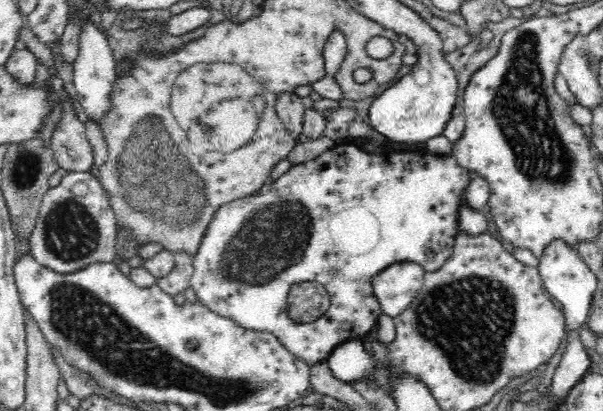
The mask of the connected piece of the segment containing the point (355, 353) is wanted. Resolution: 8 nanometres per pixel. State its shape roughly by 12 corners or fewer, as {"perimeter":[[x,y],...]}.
{"perimeter":[[361,340],[341,343],[329,354],[332,376],[347,384],[378,369]]}

